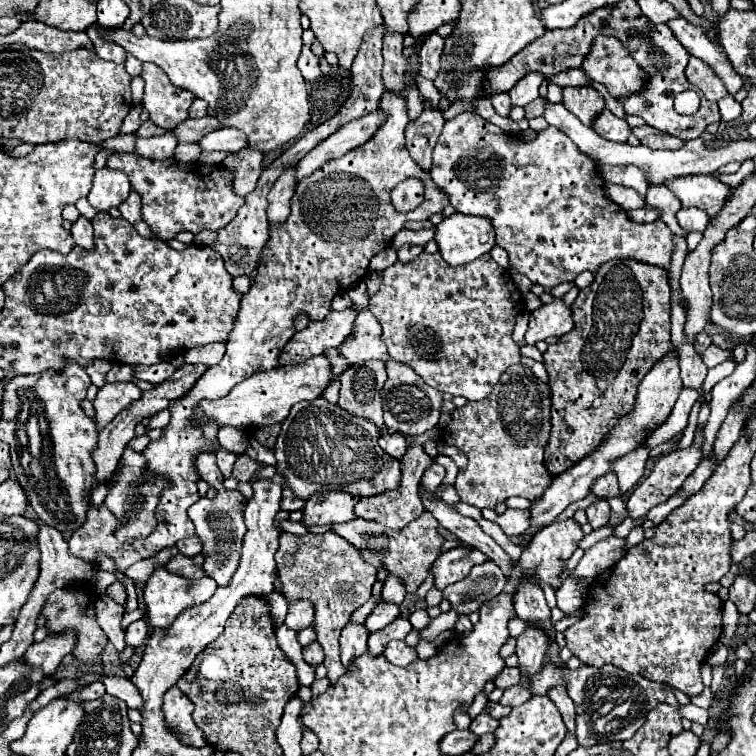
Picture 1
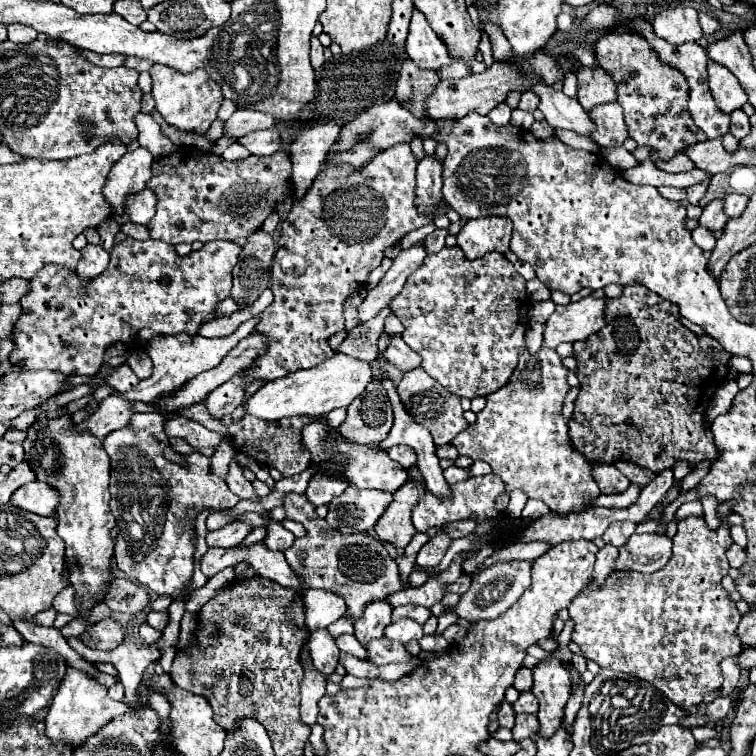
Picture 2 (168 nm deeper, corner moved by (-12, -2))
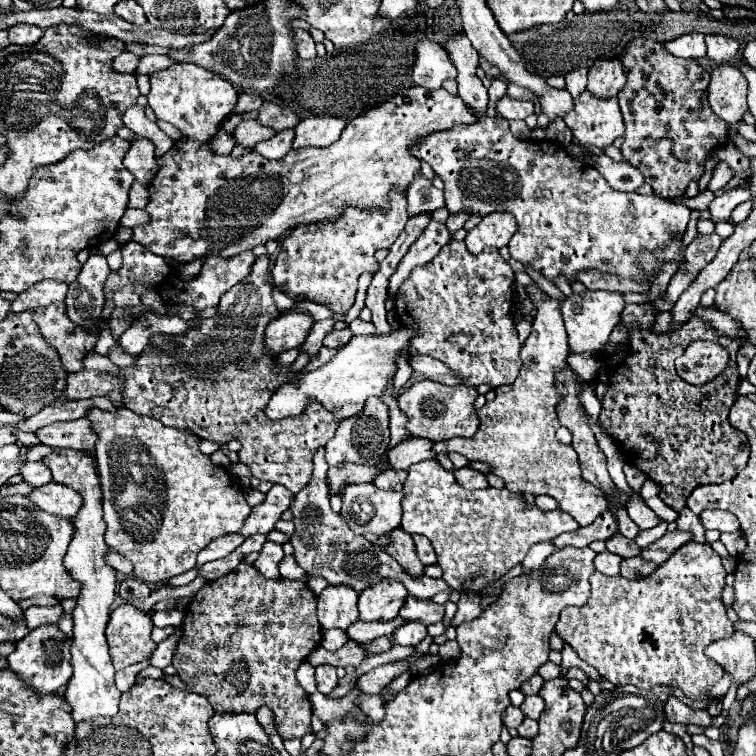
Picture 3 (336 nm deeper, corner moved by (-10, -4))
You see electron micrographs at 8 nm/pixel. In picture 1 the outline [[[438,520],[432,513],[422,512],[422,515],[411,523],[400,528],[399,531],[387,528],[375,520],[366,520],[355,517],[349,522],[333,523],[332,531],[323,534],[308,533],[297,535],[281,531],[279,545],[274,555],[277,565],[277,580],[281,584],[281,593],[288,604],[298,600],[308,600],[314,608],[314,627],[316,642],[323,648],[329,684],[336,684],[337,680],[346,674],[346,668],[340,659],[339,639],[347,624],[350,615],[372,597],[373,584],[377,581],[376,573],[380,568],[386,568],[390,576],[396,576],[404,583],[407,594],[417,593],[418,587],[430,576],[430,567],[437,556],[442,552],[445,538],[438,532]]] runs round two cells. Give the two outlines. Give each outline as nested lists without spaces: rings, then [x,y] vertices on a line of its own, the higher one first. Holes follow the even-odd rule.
[[[432,513],[422,515],[399,531],[387,528],[375,520],[355,517],[349,522],[333,523],[332,532],[342,536],[349,544],[358,548],[361,558],[366,564],[377,568],[386,568],[390,576],[396,576],[404,583],[407,594],[417,593],[418,587],[430,576],[430,567],[442,552],[445,538],[438,532],[438,520]]]
[[[281,531],[274,559],[277,565],[277,580],[280,581],[285,601],[293,604],[298,600],[308,600],[314,608],[311,626],[314,627],[316,642],[325,654],[325,678],[329,684],[336,684],[337,680],[346,674],[339,649],[342,629],[350,622],[352,612],[372,597],[373,584],[377,581],[377,568],[366,564],[358,548],[332,531],[305,535]]]

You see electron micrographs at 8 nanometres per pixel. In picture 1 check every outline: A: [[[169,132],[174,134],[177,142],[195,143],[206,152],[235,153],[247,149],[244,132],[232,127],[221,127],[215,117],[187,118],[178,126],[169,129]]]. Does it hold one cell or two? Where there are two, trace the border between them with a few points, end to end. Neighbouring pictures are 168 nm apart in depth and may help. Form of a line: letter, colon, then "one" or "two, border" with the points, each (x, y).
A: two, border (221, 127), (209, 131), (194, 142)

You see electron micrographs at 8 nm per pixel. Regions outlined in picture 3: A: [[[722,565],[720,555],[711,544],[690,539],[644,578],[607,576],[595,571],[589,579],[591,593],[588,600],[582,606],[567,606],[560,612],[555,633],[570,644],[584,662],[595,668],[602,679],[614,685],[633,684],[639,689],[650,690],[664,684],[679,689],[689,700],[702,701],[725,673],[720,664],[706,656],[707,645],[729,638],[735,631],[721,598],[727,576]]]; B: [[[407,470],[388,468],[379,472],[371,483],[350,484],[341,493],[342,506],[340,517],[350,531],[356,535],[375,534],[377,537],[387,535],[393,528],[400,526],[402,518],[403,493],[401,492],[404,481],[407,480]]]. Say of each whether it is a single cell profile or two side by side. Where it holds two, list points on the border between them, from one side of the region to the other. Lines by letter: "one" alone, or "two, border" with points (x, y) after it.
A: one
B: two, border (370, 483), (378, 488), (400, 491)

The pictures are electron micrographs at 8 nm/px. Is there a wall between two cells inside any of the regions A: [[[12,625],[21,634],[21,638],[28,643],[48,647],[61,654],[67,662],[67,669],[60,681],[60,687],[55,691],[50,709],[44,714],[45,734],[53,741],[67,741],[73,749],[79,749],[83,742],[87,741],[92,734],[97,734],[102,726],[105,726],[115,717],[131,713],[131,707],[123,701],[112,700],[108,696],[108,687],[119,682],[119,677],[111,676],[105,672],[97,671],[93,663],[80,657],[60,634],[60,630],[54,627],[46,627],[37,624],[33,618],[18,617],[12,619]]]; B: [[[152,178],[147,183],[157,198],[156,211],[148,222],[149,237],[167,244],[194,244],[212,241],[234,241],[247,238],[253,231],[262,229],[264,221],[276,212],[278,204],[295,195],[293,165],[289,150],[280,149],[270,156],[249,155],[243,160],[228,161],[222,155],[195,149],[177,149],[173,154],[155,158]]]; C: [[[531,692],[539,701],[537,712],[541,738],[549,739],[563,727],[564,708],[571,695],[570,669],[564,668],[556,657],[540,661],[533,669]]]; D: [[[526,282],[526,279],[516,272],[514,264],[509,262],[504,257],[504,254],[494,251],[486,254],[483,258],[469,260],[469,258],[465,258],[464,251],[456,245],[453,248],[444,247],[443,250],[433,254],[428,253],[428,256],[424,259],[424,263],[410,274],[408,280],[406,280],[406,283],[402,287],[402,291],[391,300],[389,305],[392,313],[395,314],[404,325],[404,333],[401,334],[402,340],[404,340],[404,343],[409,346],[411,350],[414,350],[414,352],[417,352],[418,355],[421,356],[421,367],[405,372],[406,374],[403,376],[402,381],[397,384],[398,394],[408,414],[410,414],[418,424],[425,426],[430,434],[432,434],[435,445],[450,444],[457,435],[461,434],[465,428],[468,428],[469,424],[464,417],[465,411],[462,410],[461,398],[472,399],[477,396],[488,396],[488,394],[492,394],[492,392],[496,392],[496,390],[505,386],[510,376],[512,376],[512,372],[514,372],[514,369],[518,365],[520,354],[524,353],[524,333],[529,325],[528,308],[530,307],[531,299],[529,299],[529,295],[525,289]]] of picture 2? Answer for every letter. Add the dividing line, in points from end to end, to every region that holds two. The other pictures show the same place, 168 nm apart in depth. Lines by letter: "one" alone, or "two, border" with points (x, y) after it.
A: two, border (67, 665), (69, 664), (92, 674), (107, 687)
B: one
C: one
D: two, border (421, 366), (450, 393), (460, 398)

